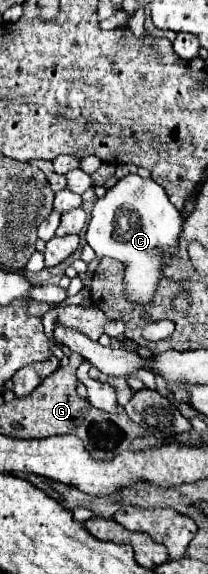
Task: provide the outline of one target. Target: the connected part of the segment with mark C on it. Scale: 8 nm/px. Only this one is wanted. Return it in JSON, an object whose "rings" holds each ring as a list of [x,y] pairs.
{"rings":[[[126,175],[104,197],[96,199],[90,223],[86,229],[86,241],[94,249],[96,257],[112,257],[126,265],[126,293],[132,303],[150,303],[166,255],[174,251],[184,219],[178,209],[170,205],[166,191],[154,179],[142,179],[140,175]]]}

